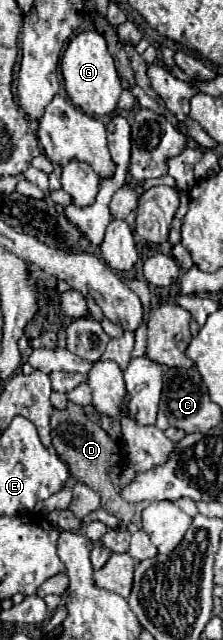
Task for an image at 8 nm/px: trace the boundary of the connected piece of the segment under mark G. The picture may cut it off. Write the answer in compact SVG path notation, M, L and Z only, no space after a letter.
M90 29L90 31L82 31L76 37L72 37L70 45L64 51L60 69L62 69L64 87L66 87L70 101L76 107L80 107L86 115L100 117L100 115L108 115L116 109L118 97L122 93L122 85L120 85L120 77L114 67L114 59L108 53L106 41L100 33Z

